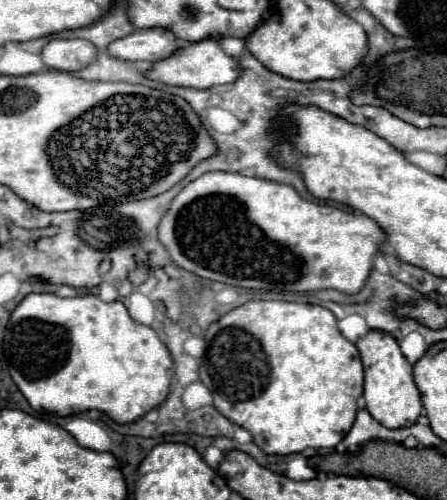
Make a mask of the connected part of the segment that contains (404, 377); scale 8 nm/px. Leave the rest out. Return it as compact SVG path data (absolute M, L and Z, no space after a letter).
M369 331L357 343L361 353L363 369L365 369L365 391L363 397L367 401L367 411L377 419L381 425L389 429L409 427L421 415L421 393L413 381L413 367L403 357L397 341L385 331Z

